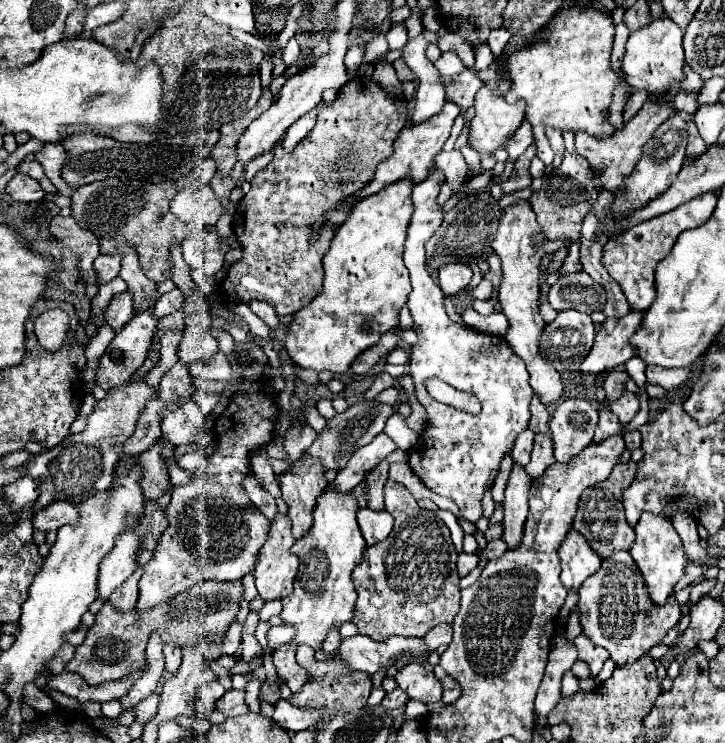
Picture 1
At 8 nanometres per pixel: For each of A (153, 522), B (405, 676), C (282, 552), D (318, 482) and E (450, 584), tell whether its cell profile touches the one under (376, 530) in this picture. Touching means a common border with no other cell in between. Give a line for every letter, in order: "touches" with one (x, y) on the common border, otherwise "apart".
A: apart
B: apart
C: apart
D: apart
E: touches (390, 530)

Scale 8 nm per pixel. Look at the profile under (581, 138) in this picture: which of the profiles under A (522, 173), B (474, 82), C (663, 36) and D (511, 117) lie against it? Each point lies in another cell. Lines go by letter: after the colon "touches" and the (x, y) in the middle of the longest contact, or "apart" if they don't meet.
A: apart
B: apart
C: touches (665, 91)
D: apart

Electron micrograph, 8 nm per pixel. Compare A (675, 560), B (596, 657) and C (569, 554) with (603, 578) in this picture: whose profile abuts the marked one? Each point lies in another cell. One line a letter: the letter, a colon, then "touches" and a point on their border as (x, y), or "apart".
A: touches (646, 582)
B: touches (595, 643)
C: touches (592, 574)

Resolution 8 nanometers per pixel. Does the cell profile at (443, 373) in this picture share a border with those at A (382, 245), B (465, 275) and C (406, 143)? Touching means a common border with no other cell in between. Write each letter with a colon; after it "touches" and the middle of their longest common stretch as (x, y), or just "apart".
A: touches (404, 245)
B: touches (441, 289)
C: touches (422, 181)

